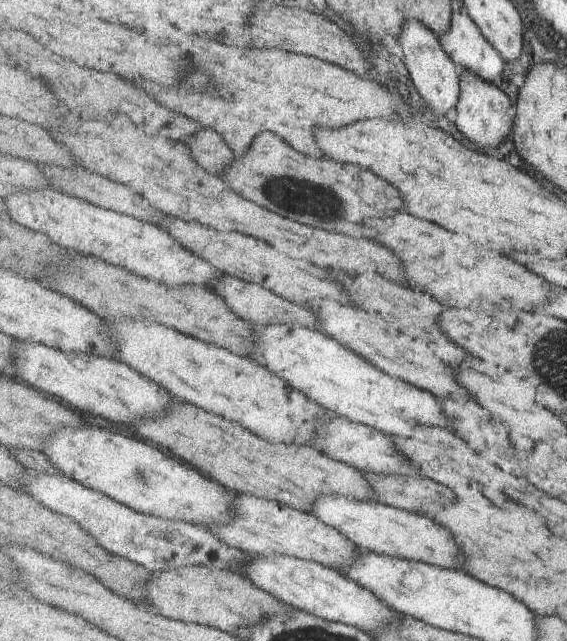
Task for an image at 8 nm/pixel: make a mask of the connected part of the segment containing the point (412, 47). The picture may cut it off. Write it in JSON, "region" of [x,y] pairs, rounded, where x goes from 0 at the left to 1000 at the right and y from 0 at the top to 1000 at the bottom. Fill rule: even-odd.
{"region":[[[721,31],[721,37],[714,37],[714,50],[707,50],[707,53],[711,53],[705,72],[711,98],[734,140],[769,181],[792,178],[799,168],[804,168],[810,150],[813,150],[811,105],[792,87],[776,58],[767,50],[760,50],[750,37],[743,37],[735,31]]]}

